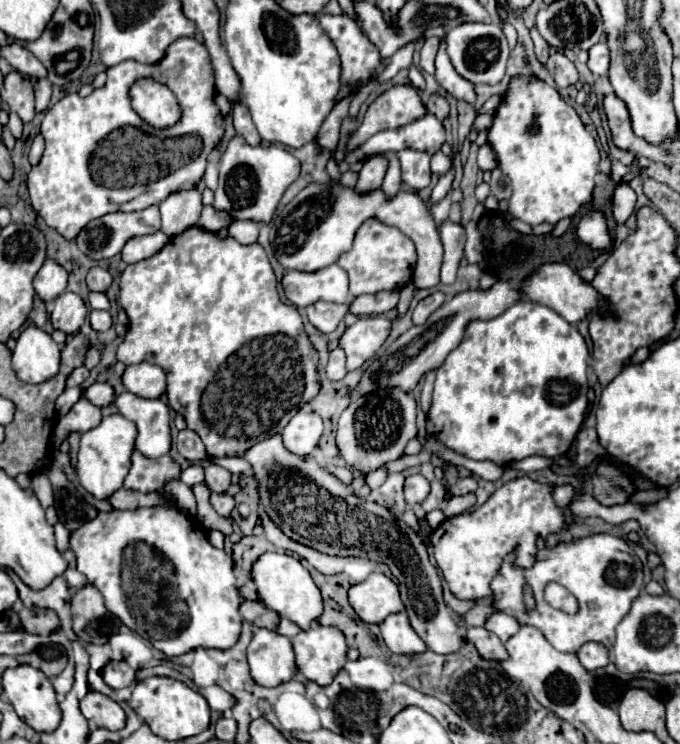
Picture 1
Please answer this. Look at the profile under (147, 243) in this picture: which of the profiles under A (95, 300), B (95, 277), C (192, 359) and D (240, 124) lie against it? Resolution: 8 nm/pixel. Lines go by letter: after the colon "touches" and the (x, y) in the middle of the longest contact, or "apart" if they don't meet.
A: apart
B: apart
C: touches (149, 257)
D: apart

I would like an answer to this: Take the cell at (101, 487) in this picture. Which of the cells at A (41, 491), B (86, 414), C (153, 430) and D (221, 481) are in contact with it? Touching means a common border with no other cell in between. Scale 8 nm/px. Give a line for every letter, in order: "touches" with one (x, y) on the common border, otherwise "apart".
A: apart
B: touches (93, 428)
C: touches (135, 427)
D: apart

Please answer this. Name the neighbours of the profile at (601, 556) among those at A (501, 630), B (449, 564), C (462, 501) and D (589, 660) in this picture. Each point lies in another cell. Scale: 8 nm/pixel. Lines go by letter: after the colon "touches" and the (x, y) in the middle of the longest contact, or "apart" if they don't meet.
A: touches (512, 615)
B: touches (515, 565)
C: apart
D: touches (593, 640)

